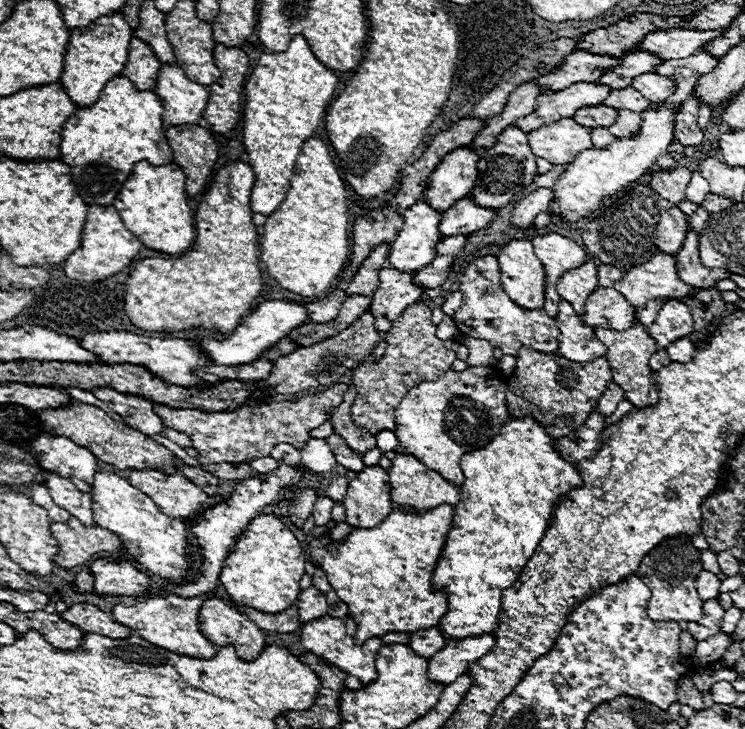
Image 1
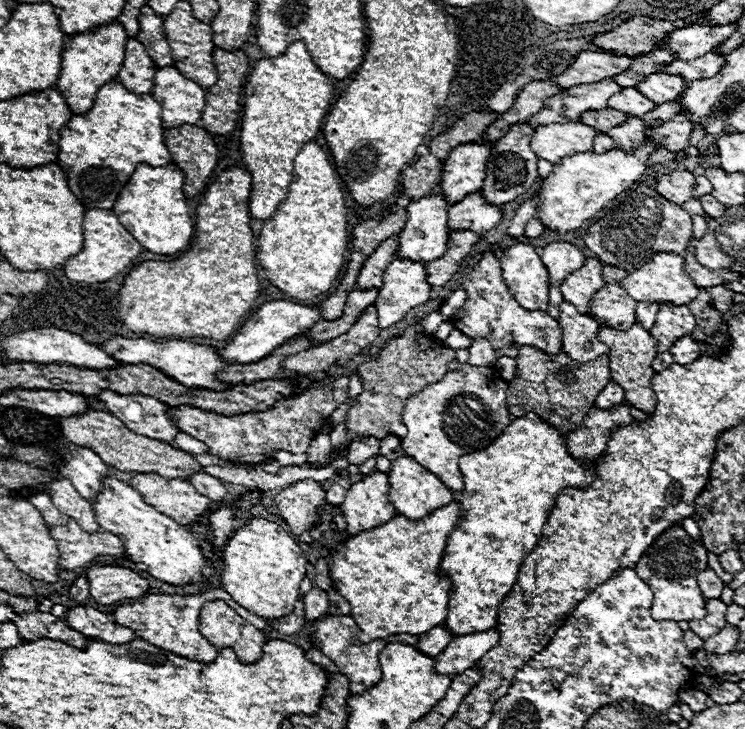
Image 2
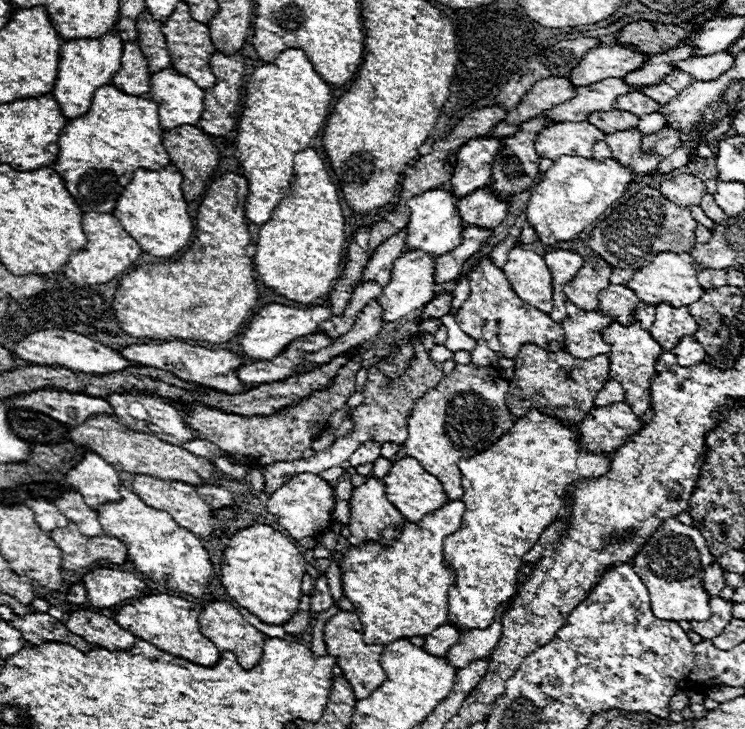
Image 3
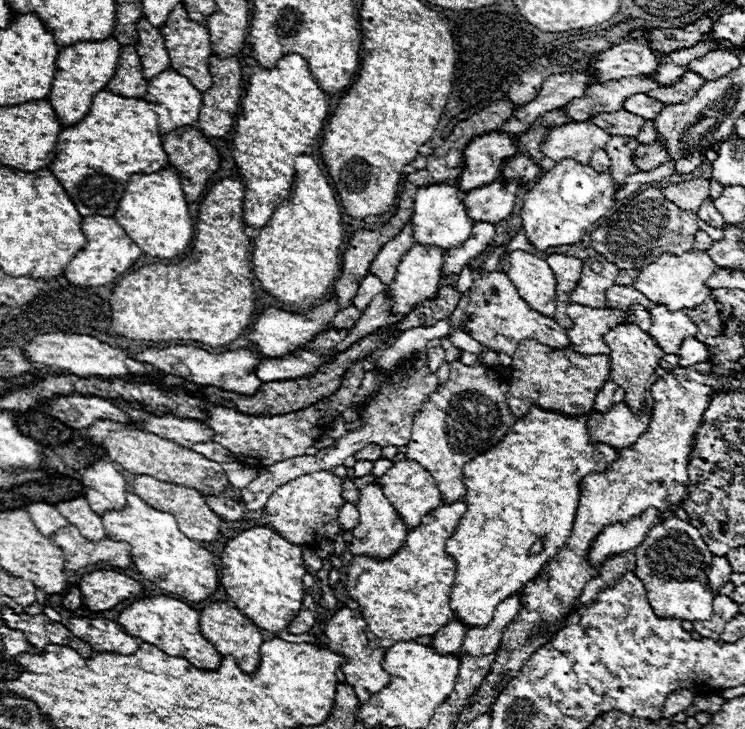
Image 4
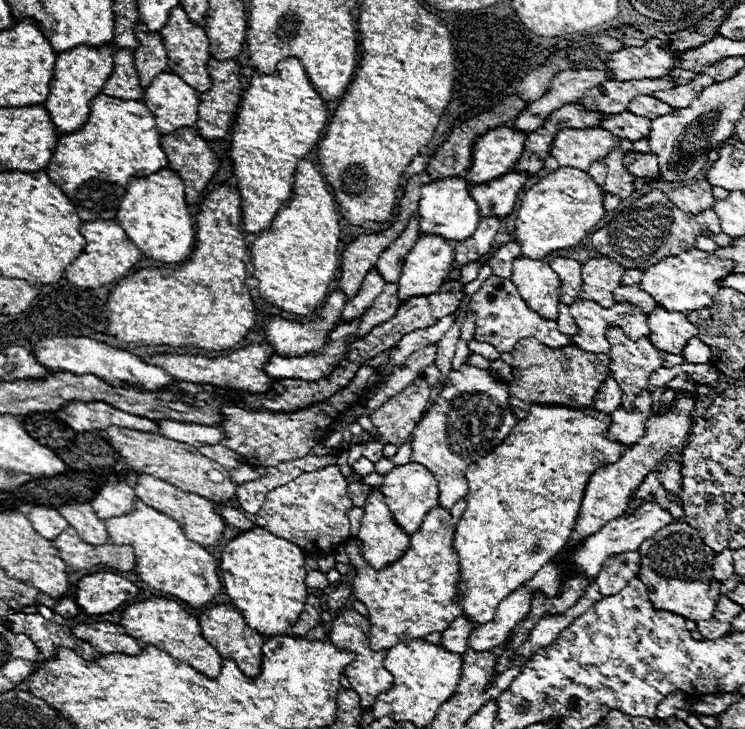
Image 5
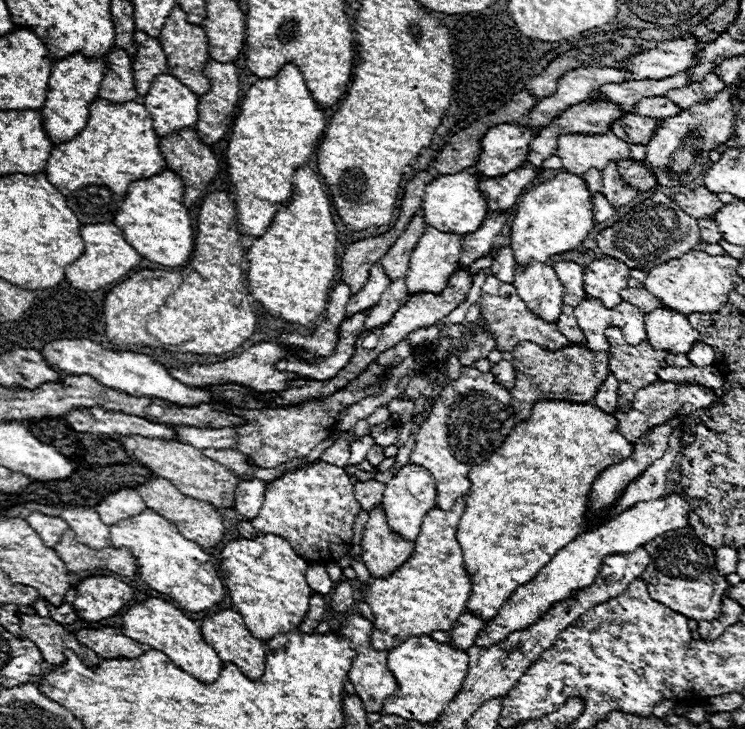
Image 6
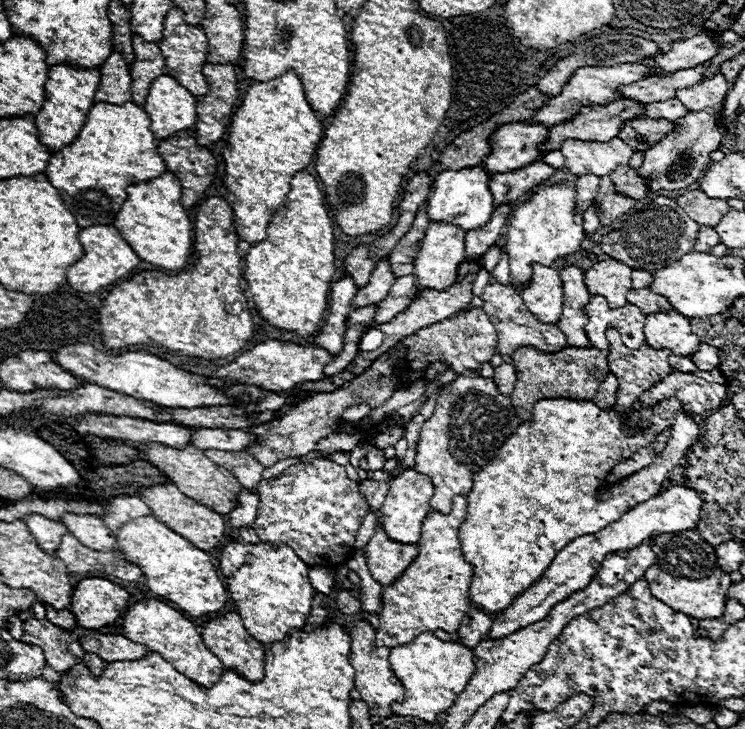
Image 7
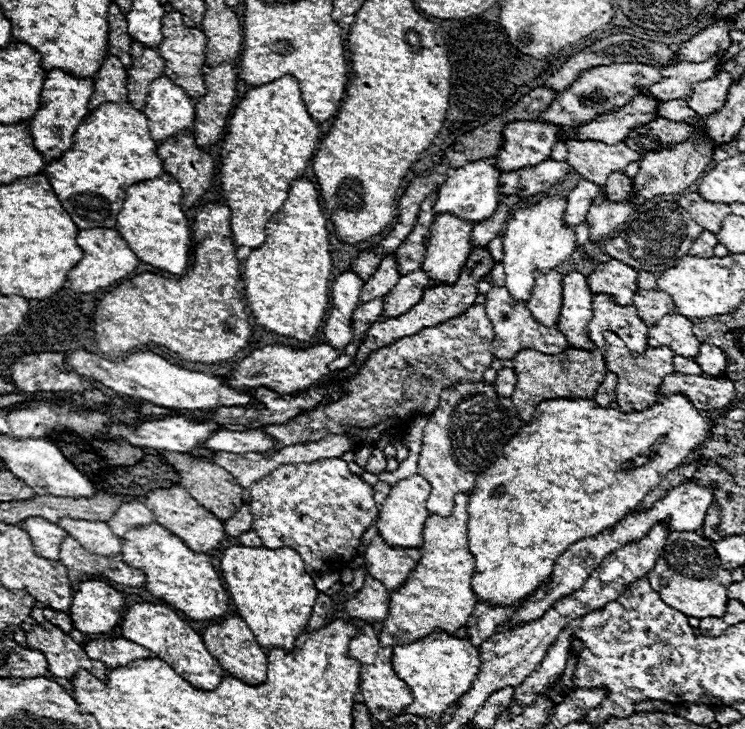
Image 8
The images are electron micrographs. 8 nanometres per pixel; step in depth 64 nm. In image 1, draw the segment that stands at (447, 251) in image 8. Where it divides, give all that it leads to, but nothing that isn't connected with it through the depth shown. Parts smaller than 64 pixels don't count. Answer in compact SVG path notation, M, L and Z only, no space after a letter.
M384 268L378 274L380 286L372 294L370 312L374 316L374 328L378 332L388 332L392 322L418 298L422 298L424 288L412 284L412 274L400 274L396 268Z

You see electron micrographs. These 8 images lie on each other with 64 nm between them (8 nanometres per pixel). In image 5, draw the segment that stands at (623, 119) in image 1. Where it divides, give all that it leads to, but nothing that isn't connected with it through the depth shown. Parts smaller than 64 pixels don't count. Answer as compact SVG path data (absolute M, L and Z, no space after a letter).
M620 140L620 144L614 146L612 152L606 156L608 158L608 162L606 162L608 174L606 174L604 186L610 194L618 194L622 198L628 198L634 192L632 176L630 176L628 168L624 166L624 154L630 152L632 148L634 146L632 146L630 140Z

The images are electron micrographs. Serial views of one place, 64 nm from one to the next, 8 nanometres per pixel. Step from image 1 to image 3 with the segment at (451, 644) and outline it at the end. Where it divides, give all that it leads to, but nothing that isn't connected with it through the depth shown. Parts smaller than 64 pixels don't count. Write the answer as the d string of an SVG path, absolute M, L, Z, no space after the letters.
M506 604L498 606L494 624L490 628L462 632L458 644L454 644L454 648L450 648L450 652L444 658L450 660L450 664L454 664L454 668L458 670L466 668L466 664L470 664L472 660L486 658L502 636L502 612L504 610L506 610Z

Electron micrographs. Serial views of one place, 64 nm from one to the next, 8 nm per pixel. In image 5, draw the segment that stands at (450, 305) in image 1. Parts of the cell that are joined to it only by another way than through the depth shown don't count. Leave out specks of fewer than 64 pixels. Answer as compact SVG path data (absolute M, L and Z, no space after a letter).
M480 262L468 264L466 268L462 268L462 270L460 270L460 282L466 286L468 282L476 280L476 276L478 276L478 270L480 270Z

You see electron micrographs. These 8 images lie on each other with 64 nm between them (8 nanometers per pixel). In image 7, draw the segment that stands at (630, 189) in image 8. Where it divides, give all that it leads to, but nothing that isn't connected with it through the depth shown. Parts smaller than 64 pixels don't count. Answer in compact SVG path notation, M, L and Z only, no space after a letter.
M628 164L614 168L612 172L612 180L616 184L616 188L626 194L626 196L634 196L636 200L642 200L648 194L648 182L646 178L642 178L638 174L638 170L630 168Z

